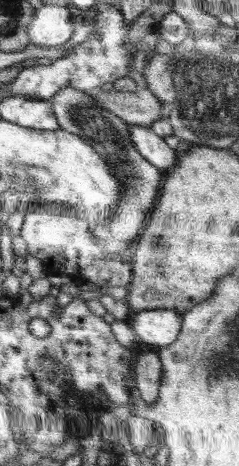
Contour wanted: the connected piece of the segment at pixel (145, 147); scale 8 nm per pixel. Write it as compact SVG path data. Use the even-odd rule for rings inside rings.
M131 125L129 130L135 149L153 166L169 170L178 162L175 158L176 150L169 148L165 138L154 134L149 127Z

